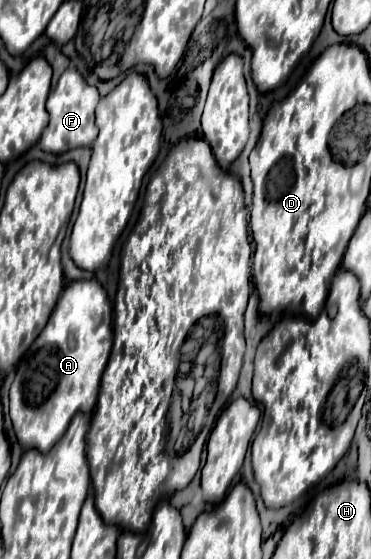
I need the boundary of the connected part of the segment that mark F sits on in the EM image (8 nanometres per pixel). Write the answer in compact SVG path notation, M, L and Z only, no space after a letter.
M68 68L60 80L58 80L58 86L50 92L48 96L48 102L46 102L46 110L50 114L50 124L48 128L44 130L38 146L44 150L44 152L50 152L50 154L60 154L60 152L68 152L68 150L74 150L74 148L84 148L84 146L92 146L96 136L98 136L98 128L94 124L94 110L96 110L96 104L100 100L100 94L94 86L86 84L84 76L78 74L76 68Z

